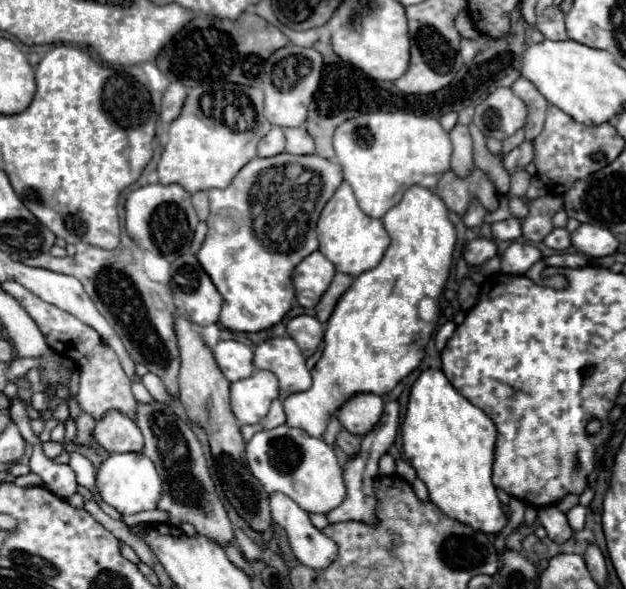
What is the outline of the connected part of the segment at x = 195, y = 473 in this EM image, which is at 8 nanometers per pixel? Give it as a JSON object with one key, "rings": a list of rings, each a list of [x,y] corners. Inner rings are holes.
{"rings":[[[161,402],[139,404],[137,406],[137,426],[145,436],[143,454],[151,458],[157,468],[159,478],[163,480],[163,492],[157,502],[157,508],[169,514],[169,524],[181,526],[183,522],[195,526],[195,532],[207,536],[219,546],[227,546],[233,542],[233,524],[227,518],[221,498],[217,496],[215,482],[211,480],[203,448],[193,434],[191,426],[183,422],[173,410]]]}

